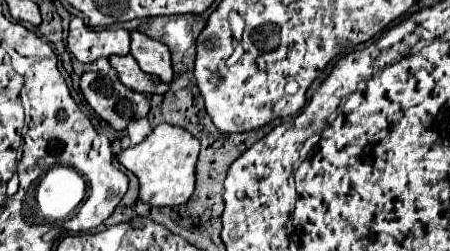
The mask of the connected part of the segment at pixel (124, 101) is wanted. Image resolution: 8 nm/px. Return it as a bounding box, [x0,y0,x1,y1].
[80,73,150,129]

